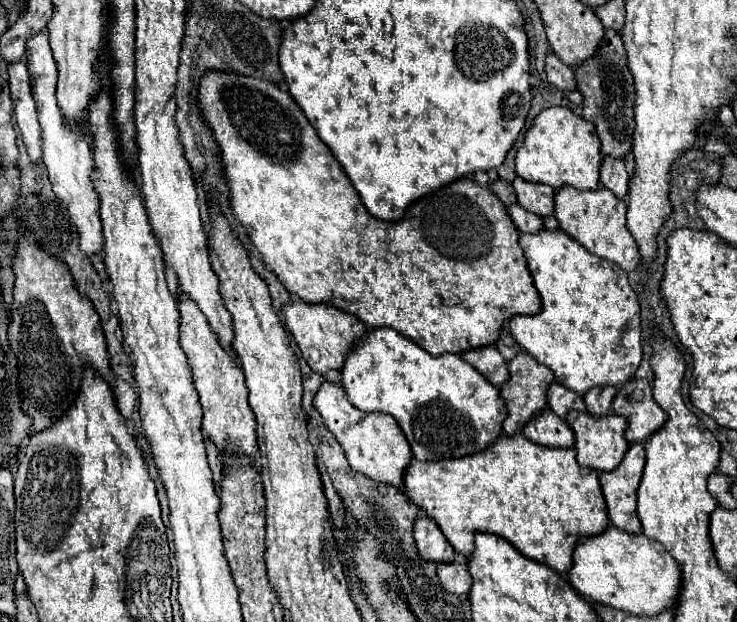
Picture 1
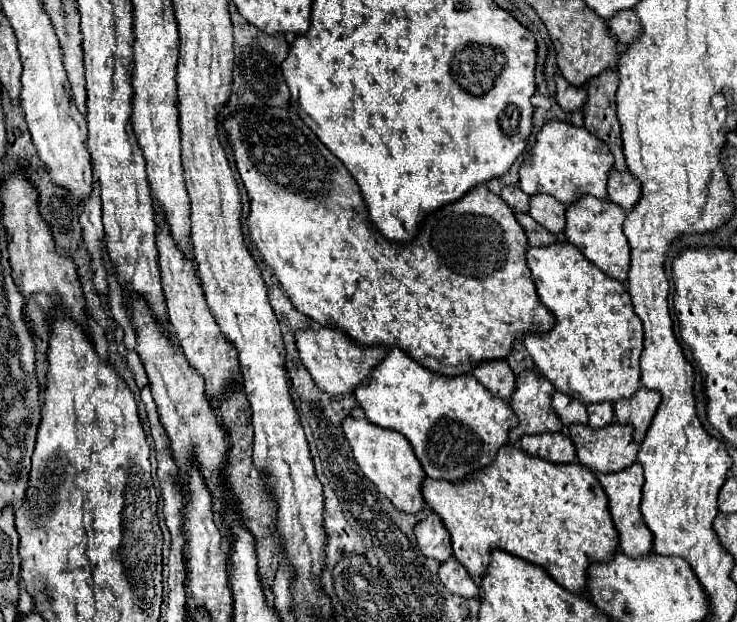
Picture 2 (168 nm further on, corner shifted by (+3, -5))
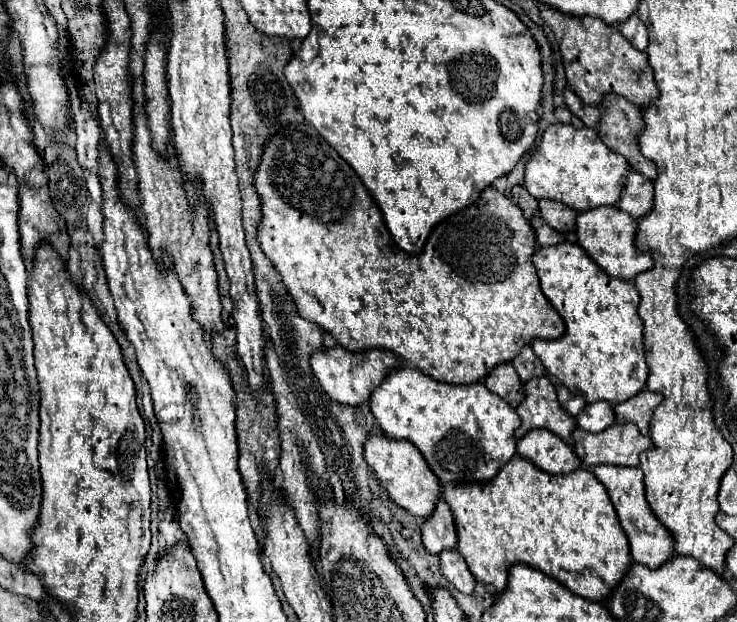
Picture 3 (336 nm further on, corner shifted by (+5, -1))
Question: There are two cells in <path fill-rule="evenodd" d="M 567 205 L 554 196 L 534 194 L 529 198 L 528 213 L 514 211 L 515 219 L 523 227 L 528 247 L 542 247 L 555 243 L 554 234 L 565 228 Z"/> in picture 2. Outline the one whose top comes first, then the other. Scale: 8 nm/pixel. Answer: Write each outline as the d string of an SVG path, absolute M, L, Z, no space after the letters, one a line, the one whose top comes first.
M534 194L529 198L529 216L553 234L558 234L565 228L567 205L557 201L554 196Z
M514 211L515 219L519 225L523 227L523 231L527 236L528 247L542 247L555 243L556 238L547 228L535 222L529 213Z

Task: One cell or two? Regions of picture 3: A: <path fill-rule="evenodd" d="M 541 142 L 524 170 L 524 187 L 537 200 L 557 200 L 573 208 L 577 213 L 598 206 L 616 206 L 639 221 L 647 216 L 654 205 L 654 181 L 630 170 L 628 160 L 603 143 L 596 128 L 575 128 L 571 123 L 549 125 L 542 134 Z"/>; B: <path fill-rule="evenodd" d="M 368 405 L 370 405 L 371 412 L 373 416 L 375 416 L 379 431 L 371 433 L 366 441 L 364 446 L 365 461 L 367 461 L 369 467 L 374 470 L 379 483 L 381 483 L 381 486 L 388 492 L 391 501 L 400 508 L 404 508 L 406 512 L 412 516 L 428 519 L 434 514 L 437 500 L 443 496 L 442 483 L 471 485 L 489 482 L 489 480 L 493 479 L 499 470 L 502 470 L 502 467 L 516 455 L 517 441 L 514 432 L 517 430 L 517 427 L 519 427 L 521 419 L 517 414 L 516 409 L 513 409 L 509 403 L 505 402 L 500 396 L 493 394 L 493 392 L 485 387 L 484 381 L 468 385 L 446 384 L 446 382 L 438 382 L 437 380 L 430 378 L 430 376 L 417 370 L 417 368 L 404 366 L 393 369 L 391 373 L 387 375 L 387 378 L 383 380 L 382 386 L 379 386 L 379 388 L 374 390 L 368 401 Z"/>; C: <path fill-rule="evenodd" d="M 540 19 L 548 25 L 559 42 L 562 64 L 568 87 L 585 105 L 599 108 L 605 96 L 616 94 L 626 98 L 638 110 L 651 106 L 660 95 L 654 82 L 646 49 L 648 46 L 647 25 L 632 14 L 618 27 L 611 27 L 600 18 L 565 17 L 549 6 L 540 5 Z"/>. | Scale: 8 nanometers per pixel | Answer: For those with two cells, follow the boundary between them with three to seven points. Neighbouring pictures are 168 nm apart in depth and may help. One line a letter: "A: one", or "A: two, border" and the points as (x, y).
A: two, border (630, 170), (625, 176), (622, 192), (616, 205)
B: two, border (378, 431), (394, 439), (410, 441), (424, 457), (426, 464), (441, 483)
C: two, border (618, 27), (617, 30), (626, 39), (639, 50), (645, 51)

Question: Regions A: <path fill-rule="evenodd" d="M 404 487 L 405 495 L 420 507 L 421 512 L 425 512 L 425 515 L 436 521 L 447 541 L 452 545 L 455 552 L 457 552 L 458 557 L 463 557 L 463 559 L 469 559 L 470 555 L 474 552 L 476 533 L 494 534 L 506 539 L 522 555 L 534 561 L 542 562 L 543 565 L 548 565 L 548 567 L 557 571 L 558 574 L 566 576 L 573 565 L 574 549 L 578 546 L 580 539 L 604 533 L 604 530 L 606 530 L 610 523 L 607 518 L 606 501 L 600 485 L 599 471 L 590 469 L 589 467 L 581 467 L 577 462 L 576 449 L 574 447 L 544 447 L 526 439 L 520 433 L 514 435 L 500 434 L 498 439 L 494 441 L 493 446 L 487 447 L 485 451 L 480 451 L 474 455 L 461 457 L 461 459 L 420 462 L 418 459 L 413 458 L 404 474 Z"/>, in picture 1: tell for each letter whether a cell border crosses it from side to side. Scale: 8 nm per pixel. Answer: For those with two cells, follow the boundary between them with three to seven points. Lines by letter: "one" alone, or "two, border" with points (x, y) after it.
A: one

